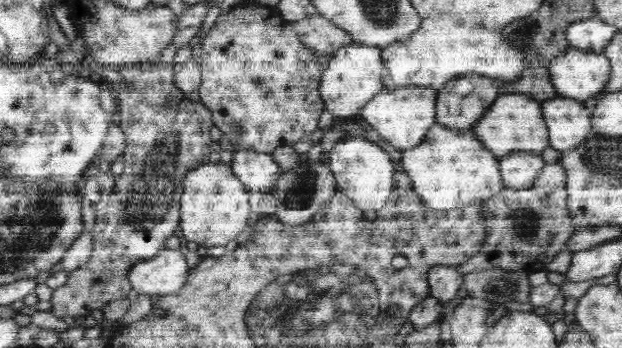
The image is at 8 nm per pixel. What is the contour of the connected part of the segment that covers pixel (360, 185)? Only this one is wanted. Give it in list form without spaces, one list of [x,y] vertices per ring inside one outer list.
[[[348,137],[348,141],[340,141],[329,152],[329,168],[335,177],[337,191],[344,193],[350,198],[358,209],[382,209],[386,202],[392,197],[392,179],[394,179],[394,161],[390,159],[388,153],[382,147],[374,145],[372,141],[366,141],[366,138]]]

